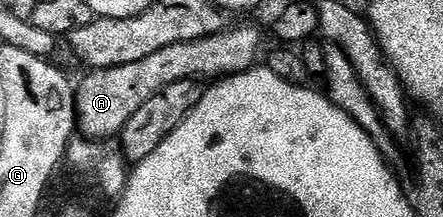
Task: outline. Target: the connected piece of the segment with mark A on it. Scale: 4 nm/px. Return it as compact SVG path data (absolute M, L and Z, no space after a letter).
M237 25L234 29L233 26L226 27L223 32L210 37L180 41L171 47L163 47L163 51L155 51L147 59L140 59L136 63L86 72L86 77L75 85L76 128L82 138L108 142L116 138L127 119L131 119L131 115L135 115L135 111L139 111L139 107L151 99L151 95L159 95L163 87L180 81L200 79L209 83L214 79L228 79L254 68L260 53L260 31L253 25Z

